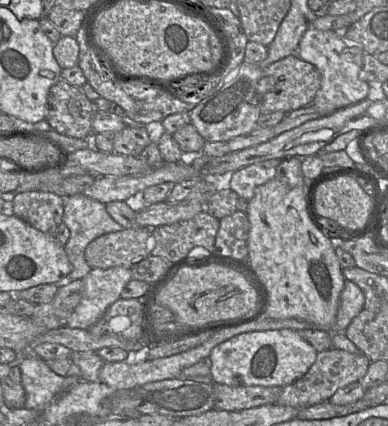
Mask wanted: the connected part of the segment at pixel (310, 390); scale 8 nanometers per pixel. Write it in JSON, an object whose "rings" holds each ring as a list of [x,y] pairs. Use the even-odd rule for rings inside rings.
{"rings":[[[338,348],[318,352],[315,362],[305,375],[292,384],[283,387],[276,403],[304,409],[327,402],[338,389],[361,380],[365,376],[370,363],[369,358],[363,353],[354,354]]]}

